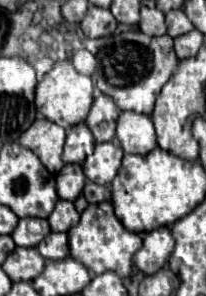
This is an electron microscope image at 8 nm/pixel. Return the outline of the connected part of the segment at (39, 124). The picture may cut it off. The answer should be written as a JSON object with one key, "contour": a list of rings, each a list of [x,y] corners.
{"contour":[[[37,119],[25,133],[21,133],[19,143],[31,149],[51,173],[59,173],[59,169],[65,165],[61,161],[65,129],[49,119]]]}

